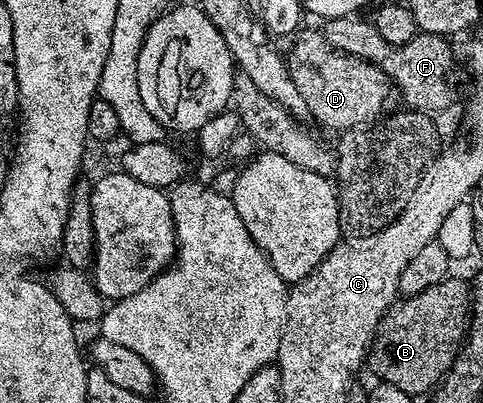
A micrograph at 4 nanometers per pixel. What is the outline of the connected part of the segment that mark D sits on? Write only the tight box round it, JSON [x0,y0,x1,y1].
[286,27,391,132]

